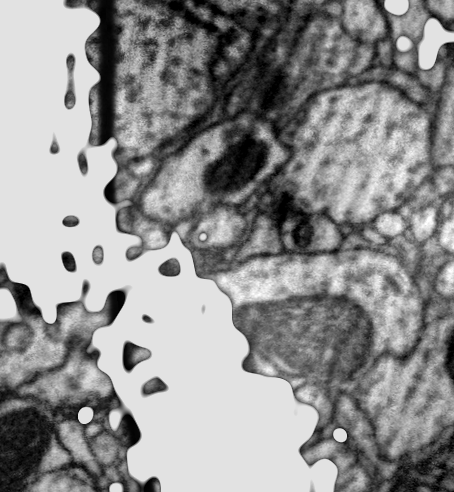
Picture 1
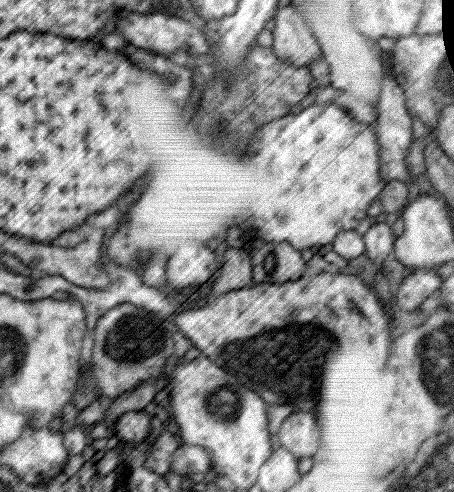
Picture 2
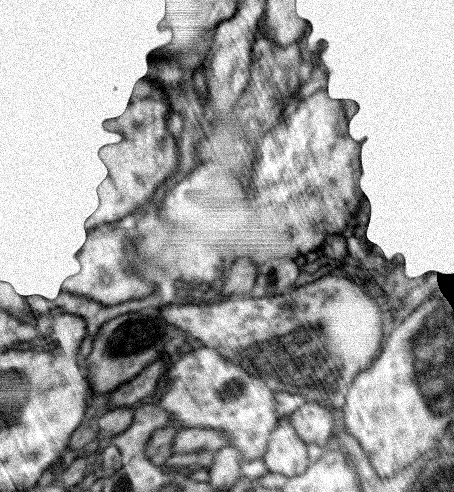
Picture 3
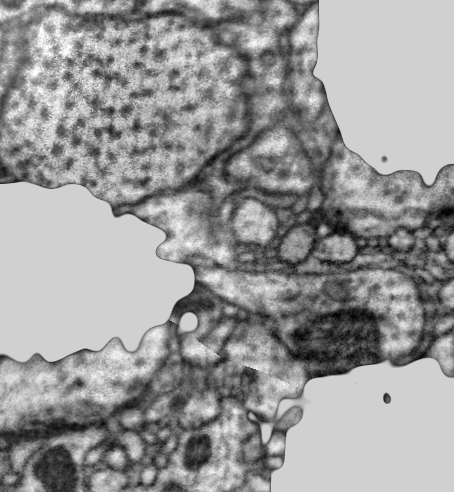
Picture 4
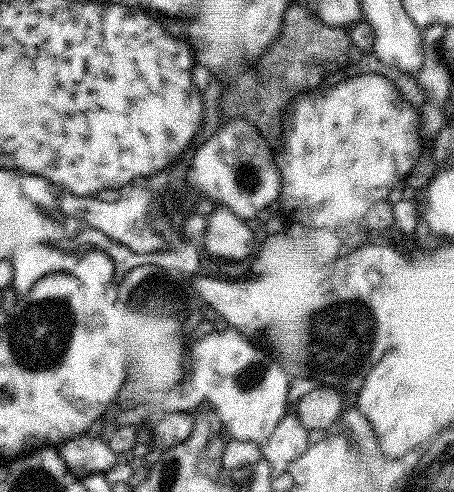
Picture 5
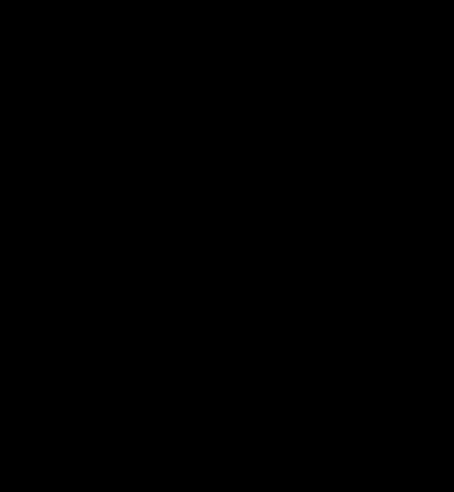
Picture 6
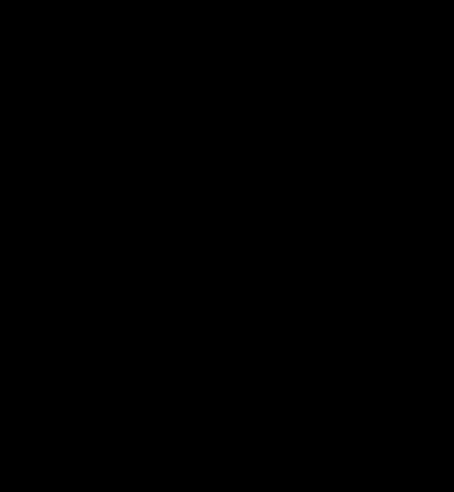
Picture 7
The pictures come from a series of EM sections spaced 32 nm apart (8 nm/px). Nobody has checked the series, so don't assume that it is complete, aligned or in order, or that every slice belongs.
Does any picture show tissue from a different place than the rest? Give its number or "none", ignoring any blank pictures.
none

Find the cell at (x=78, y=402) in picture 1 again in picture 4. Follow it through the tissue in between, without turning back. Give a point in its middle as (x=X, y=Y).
(x=132, y=442)

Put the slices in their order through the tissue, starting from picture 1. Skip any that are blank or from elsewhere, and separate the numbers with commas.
1, 2, 5, 3, 4

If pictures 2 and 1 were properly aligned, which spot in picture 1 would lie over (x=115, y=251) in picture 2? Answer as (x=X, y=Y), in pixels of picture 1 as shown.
(x=151, y=199)

